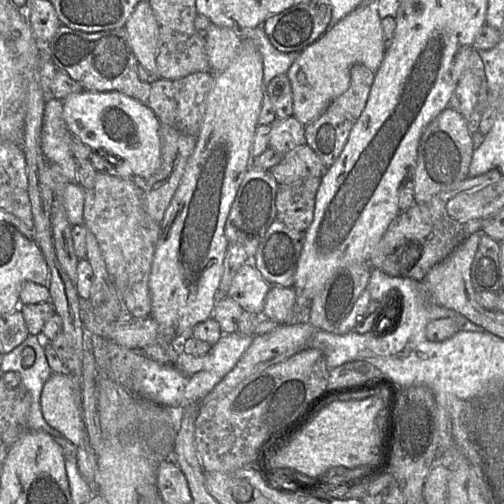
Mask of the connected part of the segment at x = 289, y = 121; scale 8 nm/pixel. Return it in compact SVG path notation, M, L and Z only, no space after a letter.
M294 116L277 118L270 126L269 147L280 155L306 143L305 126Z

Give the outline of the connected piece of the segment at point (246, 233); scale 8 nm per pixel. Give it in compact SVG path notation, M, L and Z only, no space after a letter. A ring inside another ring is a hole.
M250 166L231 206L225 223L225 236L228 243L240 243L244 247L249 261L254 257L260 241L277 217L276 194L278 186L269 170L256 169Z

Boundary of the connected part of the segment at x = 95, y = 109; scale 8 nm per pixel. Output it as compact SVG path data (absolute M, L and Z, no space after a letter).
M89 90L70 94L62 102L63 118L68 130L91 151L102 150L122 159L123 164L130 167L132 175L142 180L147 180L158 170L161 164L160 121L146 105L120 92L94 92Z

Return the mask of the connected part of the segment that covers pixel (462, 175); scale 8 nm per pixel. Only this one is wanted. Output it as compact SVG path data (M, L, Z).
M451 107L445 108L426 126L420 138L412 176L415 203L426 203L436 194L454 189L465 180L473 151L472 134L464 117Z

